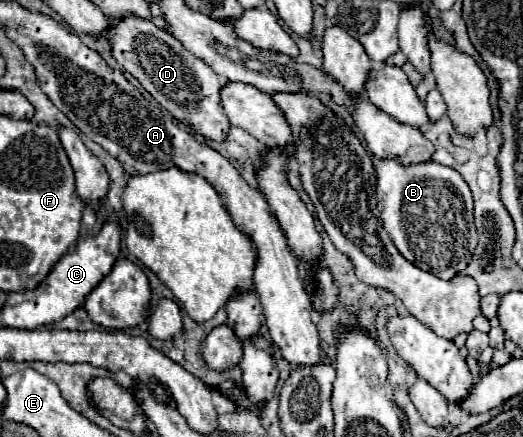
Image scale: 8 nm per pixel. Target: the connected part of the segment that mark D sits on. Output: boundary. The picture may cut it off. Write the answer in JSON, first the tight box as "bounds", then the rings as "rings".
{"bounds":[108,17,228,141],"rings":[[[124,17],[114,23],[108,33],[112,41],[114,59],[134,75],[140,85],[178,121],[186,121],[196,133],[204,135],[212,141],[224,141],[228,133],[228,117],[220,105],[220,89],[224,85],[224,77],[216,75],[202,59],[196,59],[178,39],[174,39],[168,31],[160,31],[148,19]]]}

